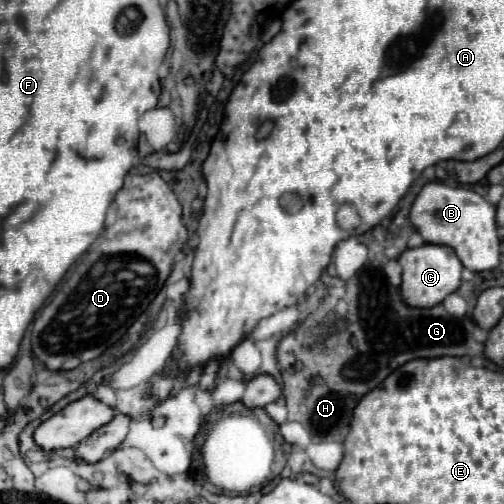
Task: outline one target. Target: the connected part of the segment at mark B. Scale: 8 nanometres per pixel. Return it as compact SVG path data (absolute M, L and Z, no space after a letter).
M429 182L417 194L411 212L411 224L423 236L425 244L441 244L455 250L461 264L471 272L491 270L499 264L499 236L495 224L495 206L469 188Z

